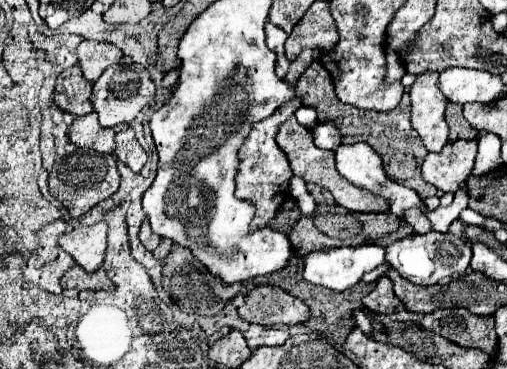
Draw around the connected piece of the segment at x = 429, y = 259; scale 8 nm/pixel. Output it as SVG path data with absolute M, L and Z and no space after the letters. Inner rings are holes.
M424 233L424 235L408 235L386 247L386 263L400 273L400 277L408 279L416 285L434 285L446 275L462 273L468 269L472 257L470 243L462 241L452 233Z

